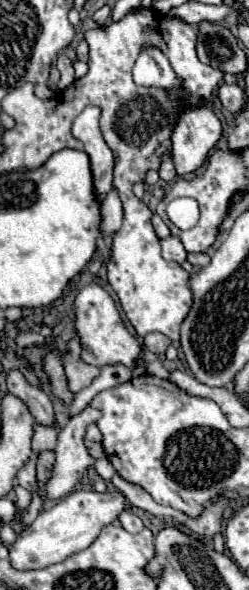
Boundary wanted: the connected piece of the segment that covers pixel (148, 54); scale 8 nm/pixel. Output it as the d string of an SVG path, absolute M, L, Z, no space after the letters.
M143 49L133 67L133 79L143 87L179 87L167 57L157 49Z

